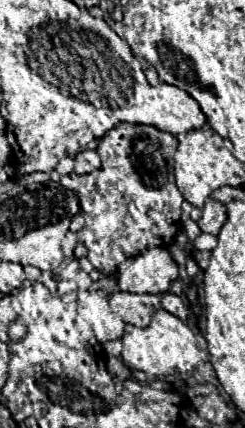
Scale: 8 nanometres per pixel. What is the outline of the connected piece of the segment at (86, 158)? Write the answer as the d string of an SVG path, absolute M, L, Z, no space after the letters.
M82 150L78 152L78 156L74 158L74 172L78 176L88 174L92 170L96 170L100 166L100 156L96 150Z

